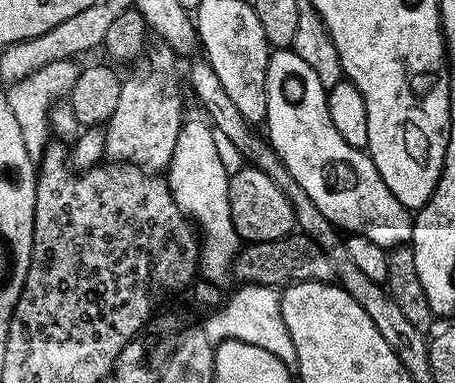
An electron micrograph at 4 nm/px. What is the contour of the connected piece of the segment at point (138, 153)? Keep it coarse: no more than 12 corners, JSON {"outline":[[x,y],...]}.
{"outline":[[150,45],[121,84],[105,158],[161,172],[183,121],[178,55]]}

